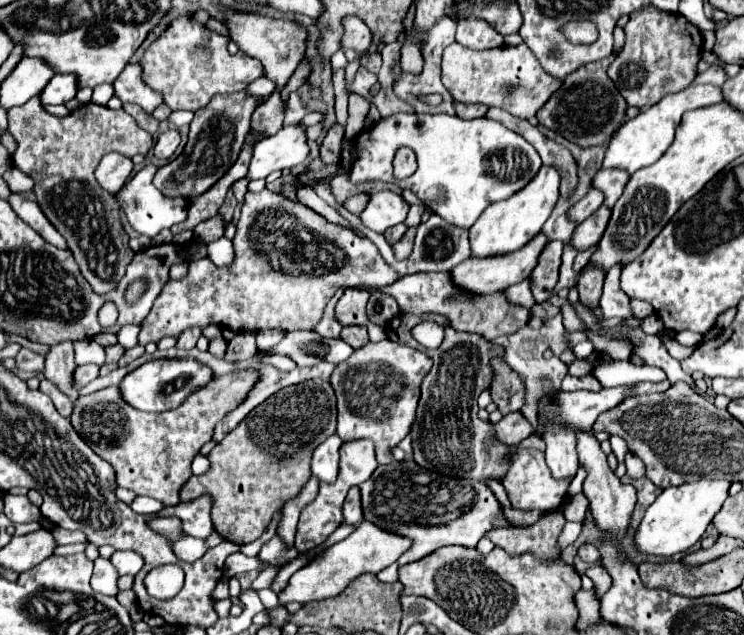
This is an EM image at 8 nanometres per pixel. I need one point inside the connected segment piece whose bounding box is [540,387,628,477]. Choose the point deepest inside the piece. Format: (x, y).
(566, 414)

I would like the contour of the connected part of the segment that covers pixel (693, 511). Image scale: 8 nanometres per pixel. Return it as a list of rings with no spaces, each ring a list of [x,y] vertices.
[[[694,481],[682,483],[678,487],[664,489],[656,501],[646,509],[644,519],[634,535],[634,547],[638,553],[650,557],[670,557],[688,551],[706,531],[708,523],[714,519],[718,509],[728,497],[728,481]]]

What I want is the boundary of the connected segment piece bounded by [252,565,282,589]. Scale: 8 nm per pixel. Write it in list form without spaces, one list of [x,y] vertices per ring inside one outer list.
[[[270,565],[270,567],[266,567],[256,579],[254,579],[254,583],[252,583],[252,589],[262,589],[262,587],[272,587],[272,583],[274,583],[274,579],[276,579],[276,575],[278,575],[278,571],[280,571],[282,567],[280,565]]]

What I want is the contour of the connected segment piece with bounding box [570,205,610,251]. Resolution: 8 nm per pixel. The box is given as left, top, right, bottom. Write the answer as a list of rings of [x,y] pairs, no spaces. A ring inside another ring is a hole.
[[[602,205],[596,213],[592,213],[588,219],[584,219],[580,225],[576,225],[572,239],[570,239],[570,245],[576,251],[586,251],[592,245],[596,245],[606,229],[608,217],[610,217],[610,209]]]

